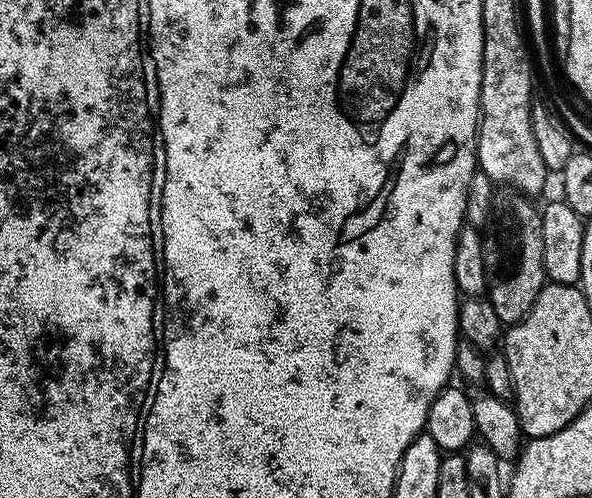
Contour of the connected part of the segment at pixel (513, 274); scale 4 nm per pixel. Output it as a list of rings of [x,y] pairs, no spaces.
[[[501,186],[492,192],[492,208],[487,227],[483,228],[482,257],[486,261],[486,281],[488,290],[486,298],[494,305],[501,324],[511,325],[522,321],[534,305],[538,293],[544,288],[546,276],[542,261],[542,217],[540,207],[529,196],[519,192],[515,187]]]

